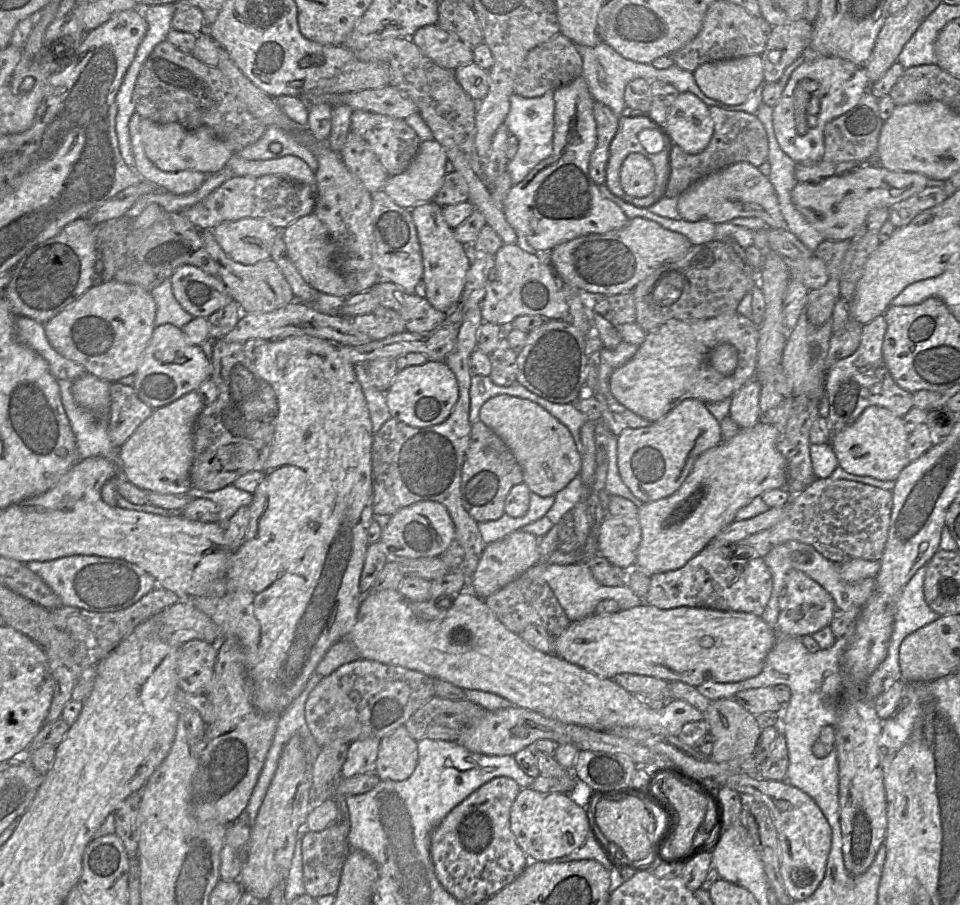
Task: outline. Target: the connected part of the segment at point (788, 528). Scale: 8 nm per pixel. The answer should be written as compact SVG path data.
M816 478L802 492L792 496L786 504L786 515L780 522L729 546L732 555L737 559L763 558L774 547L789 541L797 541L812 546L825 558L836 563L844 563L851 559L880 561L888 537L892 503L890 491L850 480Z

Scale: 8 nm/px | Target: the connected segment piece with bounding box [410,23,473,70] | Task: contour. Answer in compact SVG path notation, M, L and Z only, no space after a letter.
M437 23L419 28L411 40L437 65L455 70L473 60L473 48Z

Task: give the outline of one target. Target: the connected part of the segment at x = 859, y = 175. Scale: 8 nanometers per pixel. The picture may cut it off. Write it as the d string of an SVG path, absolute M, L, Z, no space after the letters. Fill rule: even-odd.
M861 165L842 175L832 176L818 182L798 182L791 192L795 207L825 239L850 240L865 222L868 214L876 208L891 208L921 192L927 187L929 178L920 173L891 171L881 165Z

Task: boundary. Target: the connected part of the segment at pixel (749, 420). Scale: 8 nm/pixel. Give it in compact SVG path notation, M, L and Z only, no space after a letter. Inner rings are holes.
M753 378L733 396L729 416L740 427L751 428L759 422L761 383Z

